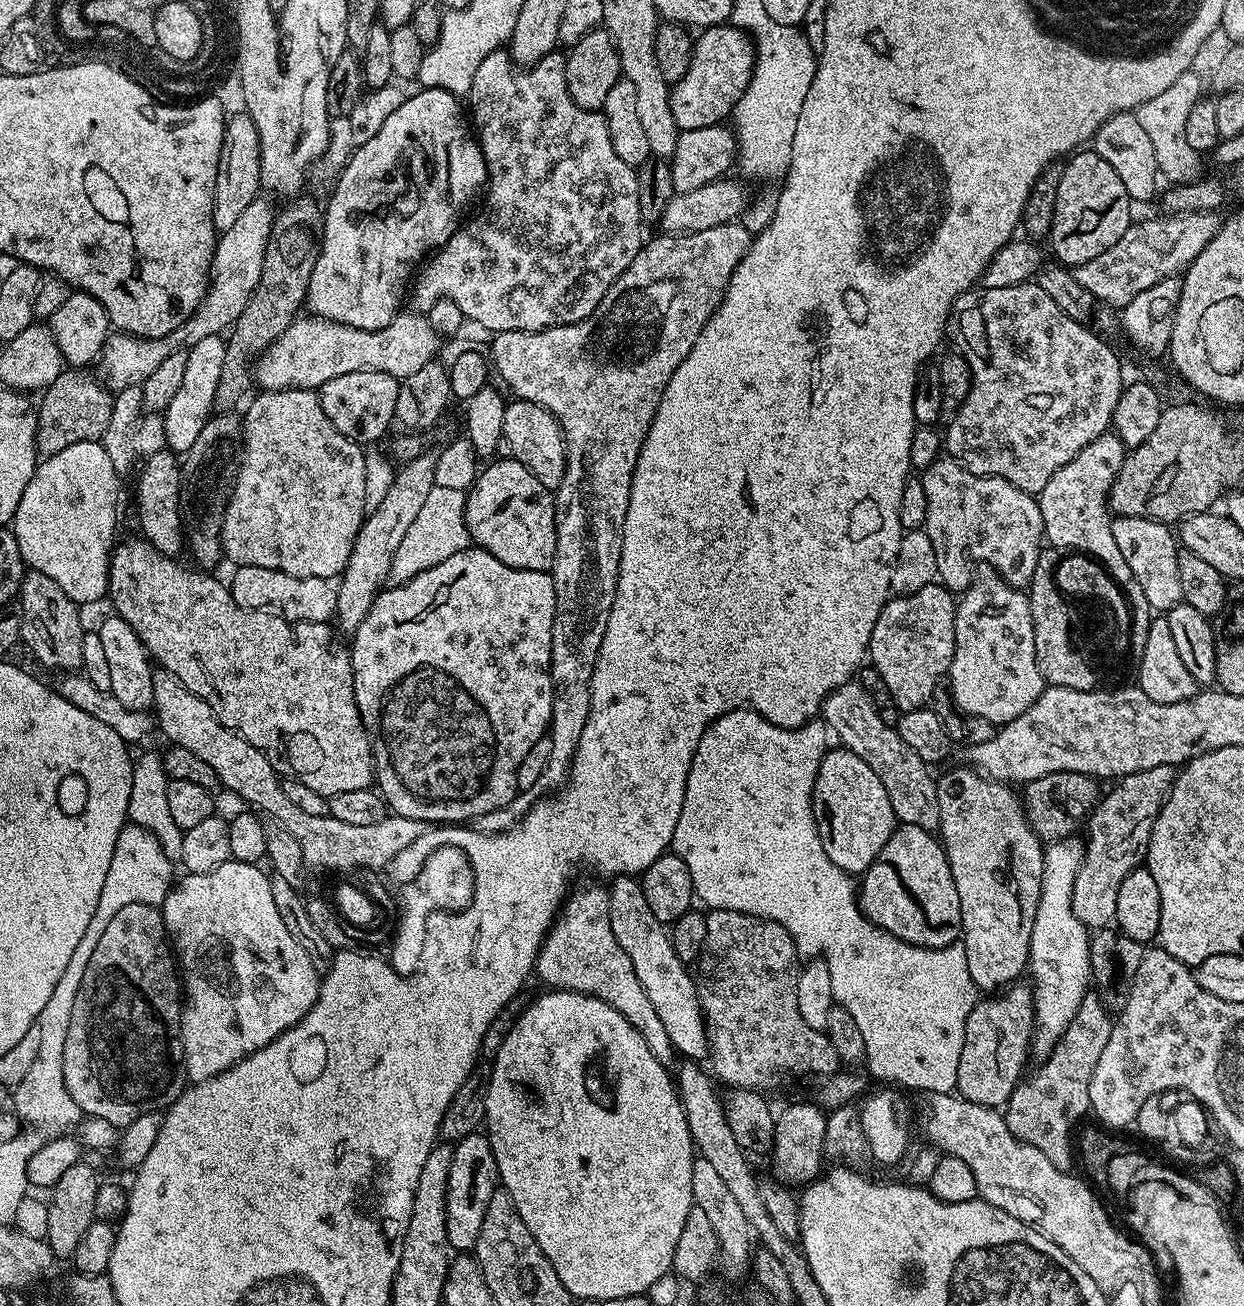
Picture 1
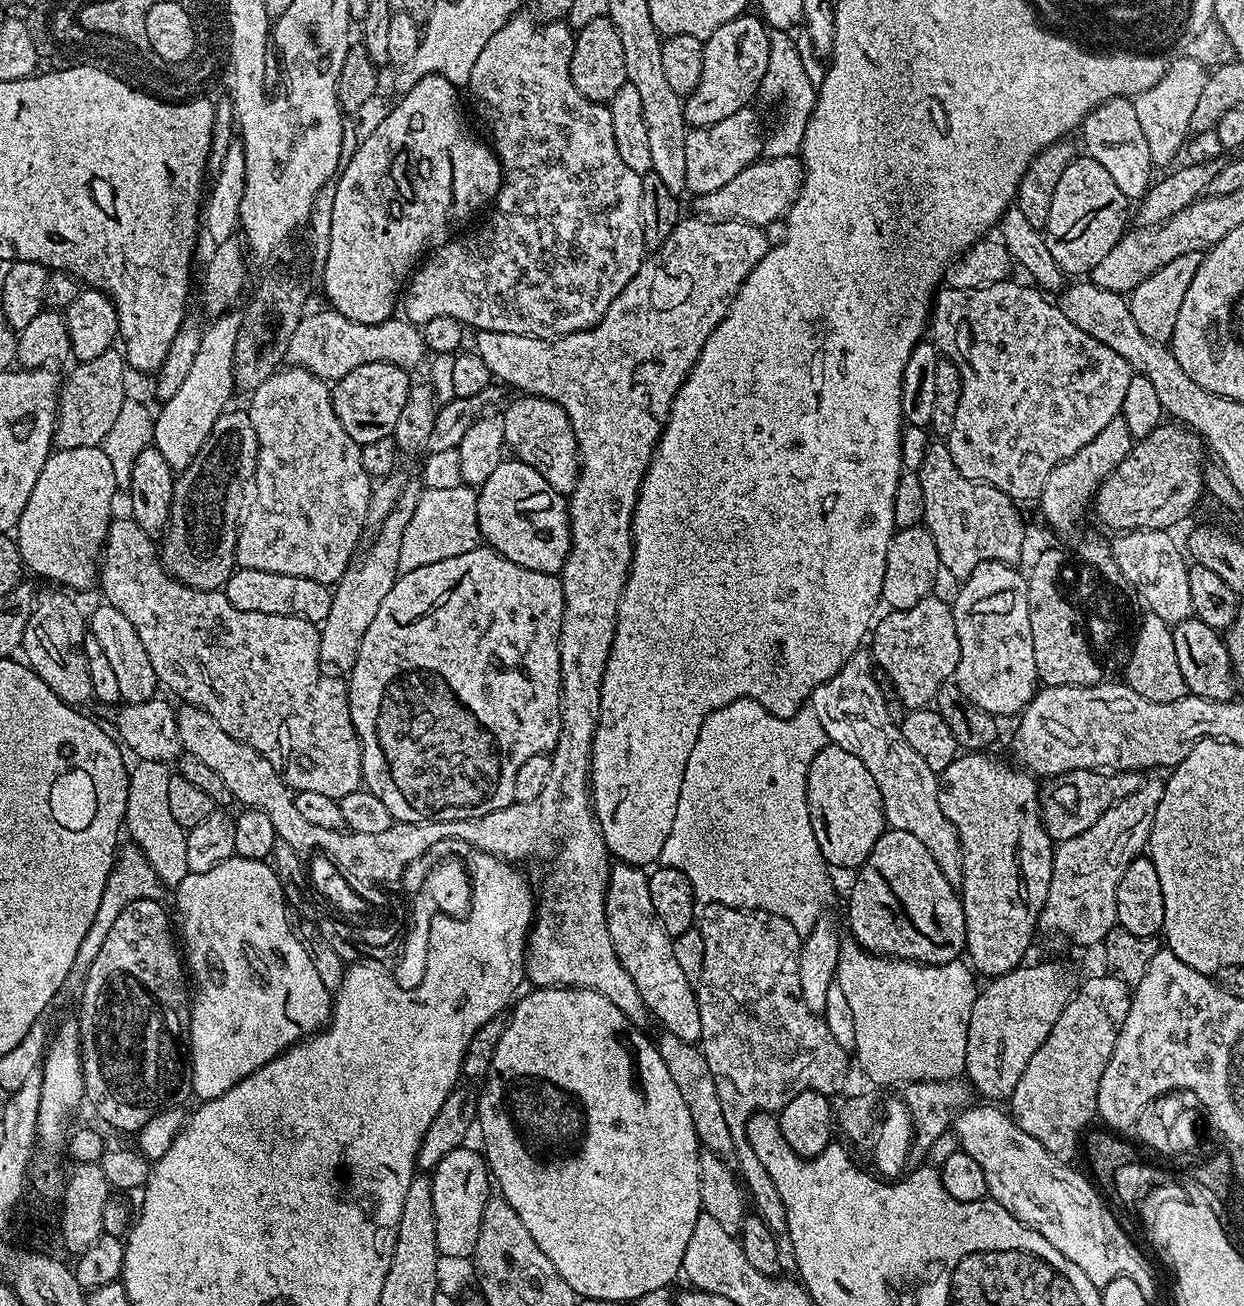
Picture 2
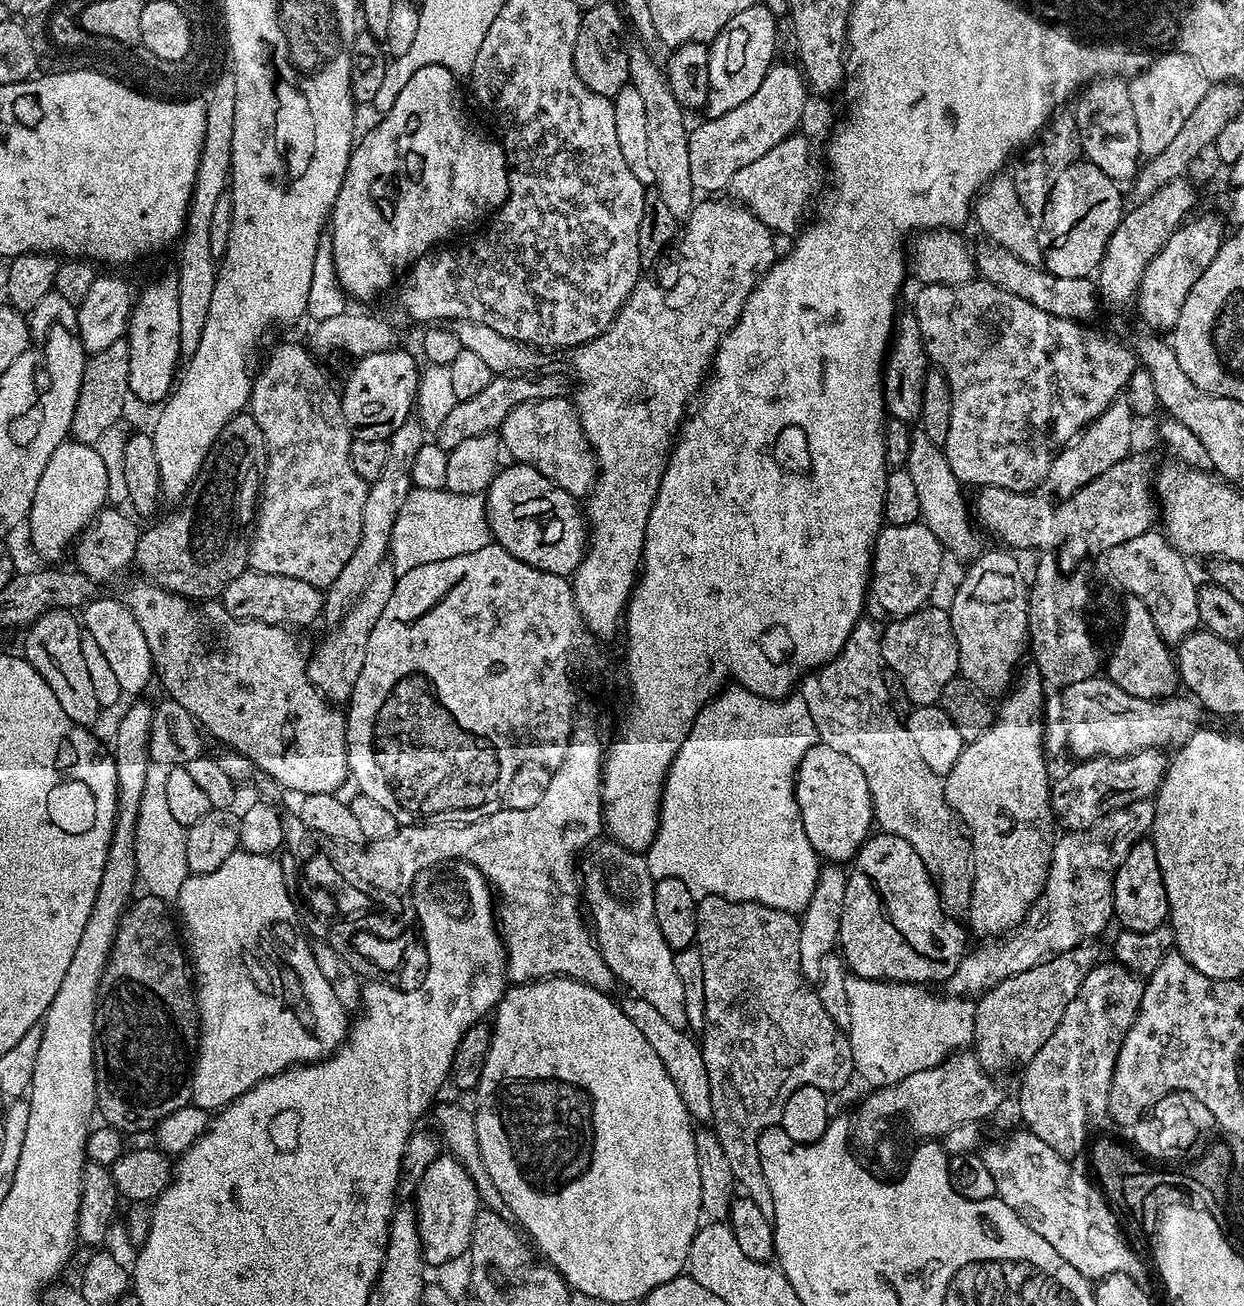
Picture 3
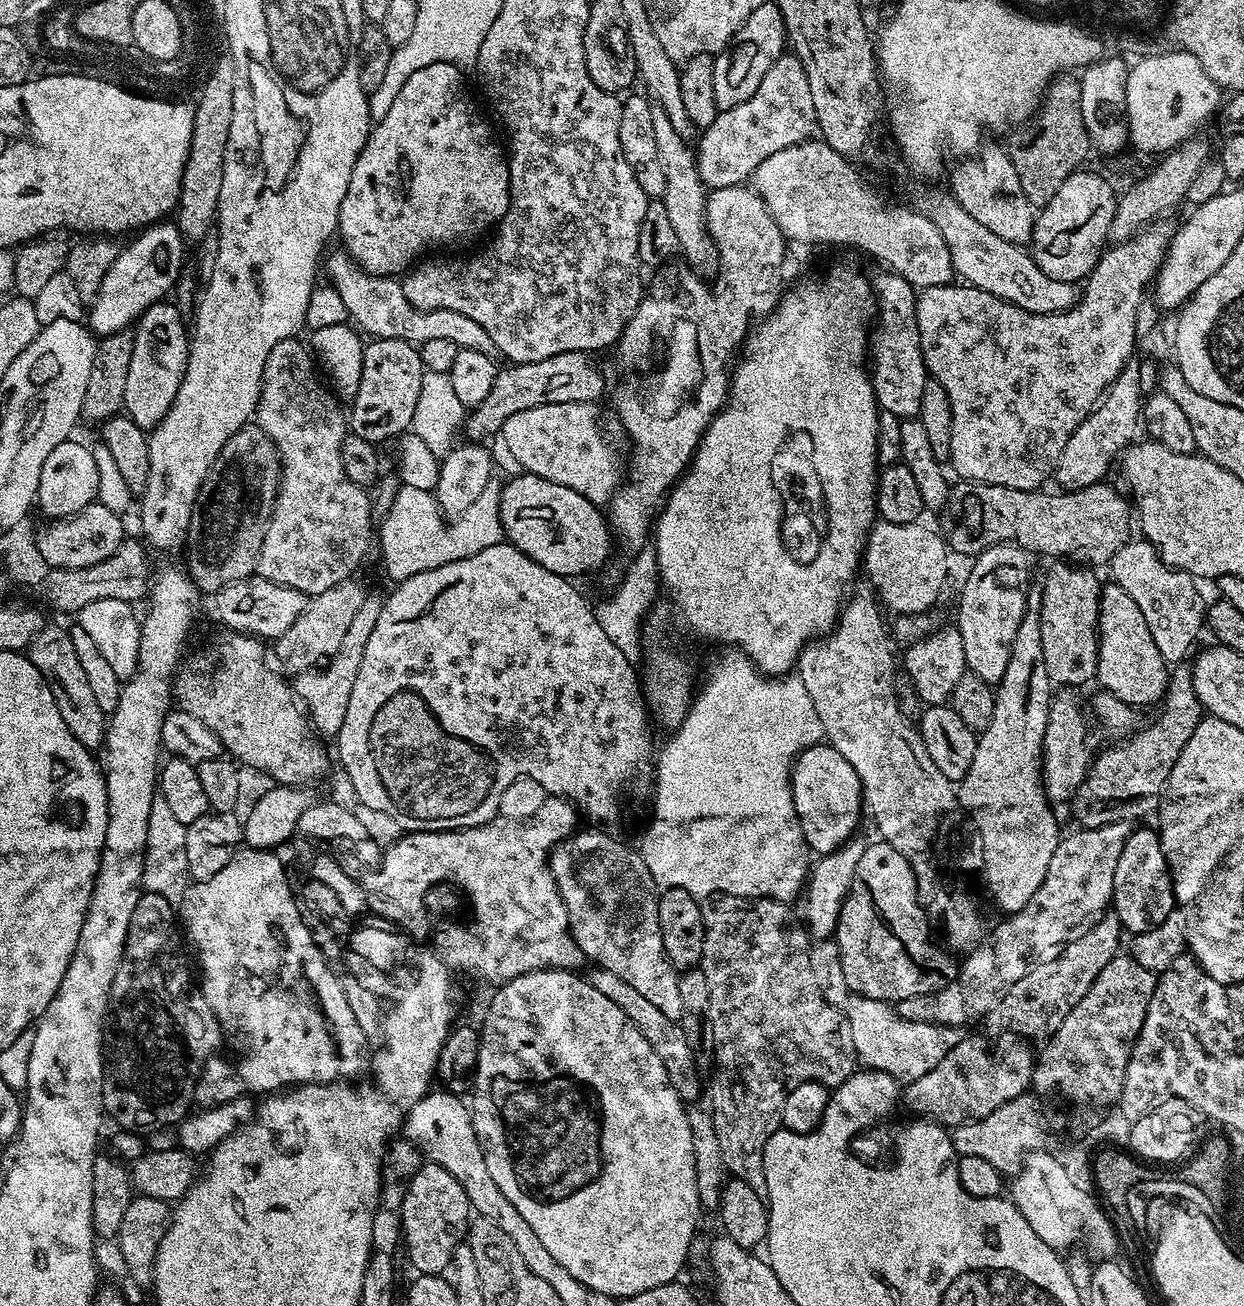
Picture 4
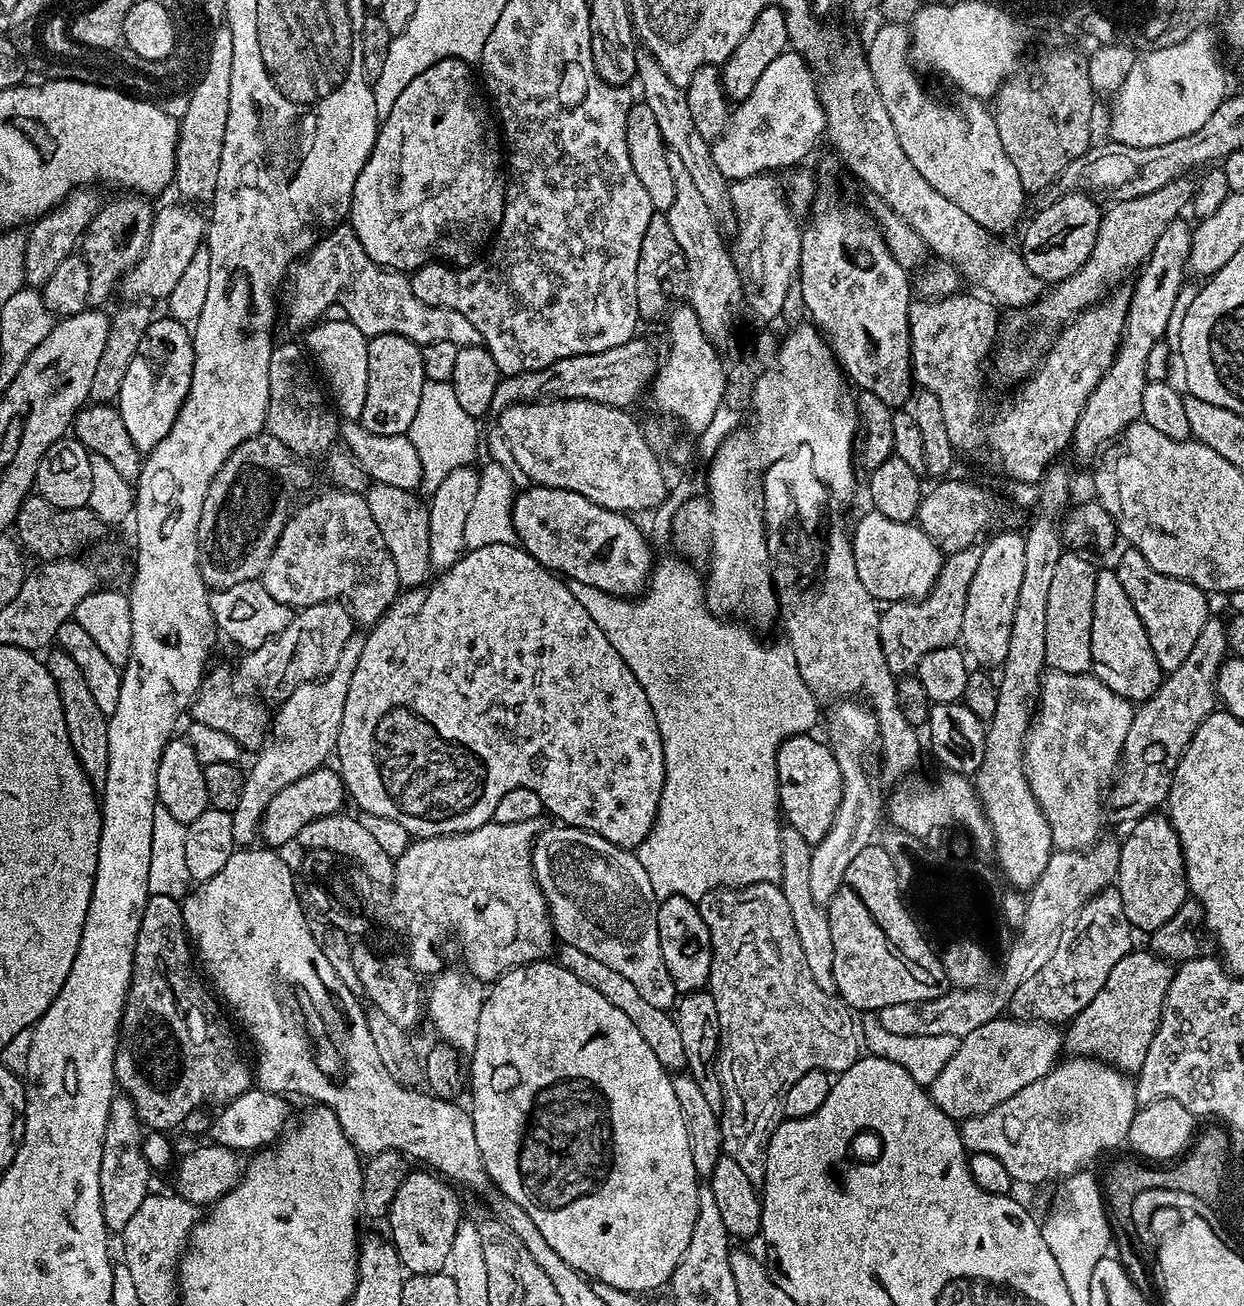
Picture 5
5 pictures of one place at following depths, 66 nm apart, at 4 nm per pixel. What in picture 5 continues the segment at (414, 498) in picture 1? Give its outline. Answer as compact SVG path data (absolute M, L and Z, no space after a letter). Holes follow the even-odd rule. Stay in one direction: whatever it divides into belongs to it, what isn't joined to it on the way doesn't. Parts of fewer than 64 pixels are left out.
M353 634L342 646L342 655L334 670L319 680L311 680L298 686L279 705L280 710L274 714L274 732L276 737L269 739L264 747L255 753L256 761L252 769L247 769L242 798L232 811L232 837L237 846L252 846L260 835L260 819L274 794L290 782L298 782L306 774L325 767L335 753L338 742L338 730L342 730L342 706L346 706L346 693L350 691L350 678L354 678L354 666L362 658L364 636Z

